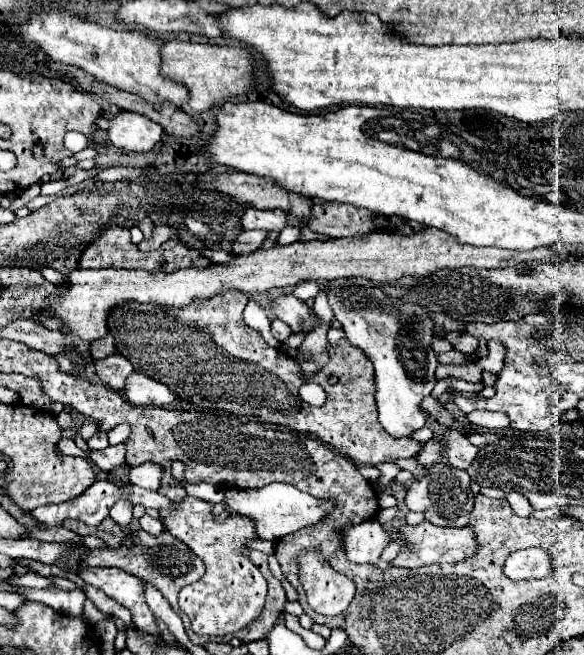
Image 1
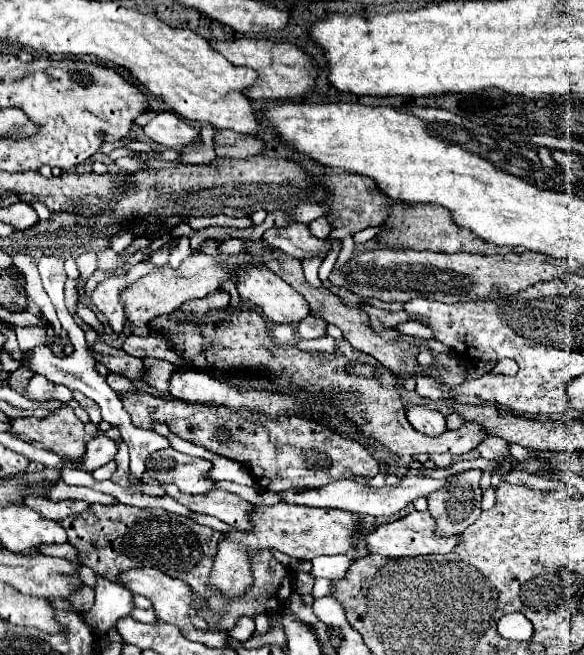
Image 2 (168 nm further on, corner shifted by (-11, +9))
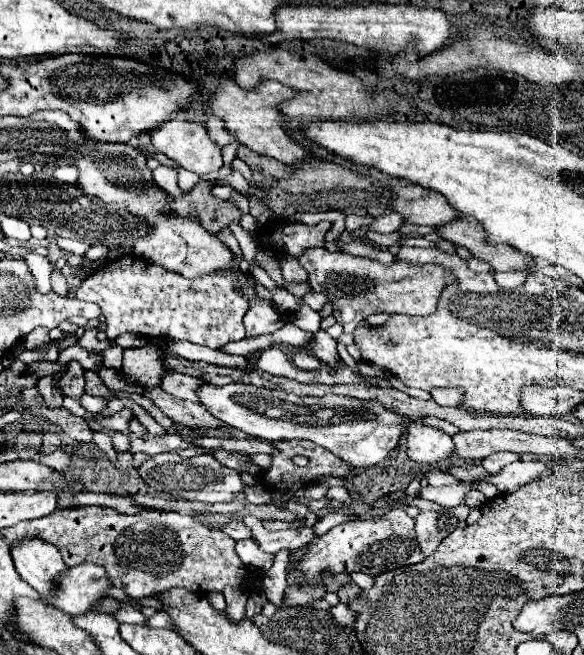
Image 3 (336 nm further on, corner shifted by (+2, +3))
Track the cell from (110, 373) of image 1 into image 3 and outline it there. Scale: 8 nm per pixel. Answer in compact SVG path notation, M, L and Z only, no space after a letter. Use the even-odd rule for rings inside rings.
M167 371L161 377L161 389L173 397L179 399L189 399L189 401L197 401L195 389L201 387L203 381L199 381L197 377L189 377L189 375L181 375L175 371Z

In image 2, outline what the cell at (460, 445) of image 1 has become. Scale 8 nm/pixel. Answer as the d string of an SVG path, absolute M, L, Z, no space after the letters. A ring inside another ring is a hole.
M488 437L480 443L480 447L476 449L480 453L480 457L490 459L490 461L500 461L504 457L510 455L510 445L508 441L504 441L502 437Z

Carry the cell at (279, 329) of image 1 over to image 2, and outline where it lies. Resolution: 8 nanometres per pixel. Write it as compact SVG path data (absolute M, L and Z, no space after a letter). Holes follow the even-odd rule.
M308 315L306 323L300 323L296 327L296 333L300 339L318 339L318 337L326 335L326 327L328 327L328 323L324 319Z

